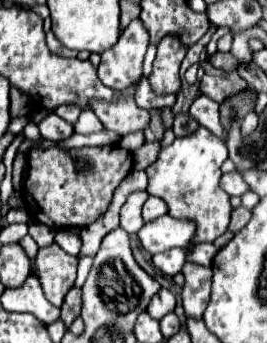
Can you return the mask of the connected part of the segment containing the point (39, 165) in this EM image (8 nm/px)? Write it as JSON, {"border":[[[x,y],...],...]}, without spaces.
{"border":[[[115,145],[83,147],[73,151],[55,147],[35,149],[29,153],[27,161],[27,179],[23,185],[25,205],[33,219],[51,229],[85,227],[93,223],[107,209],[113,191],[133,167],[131,153],[125,153]]]}

